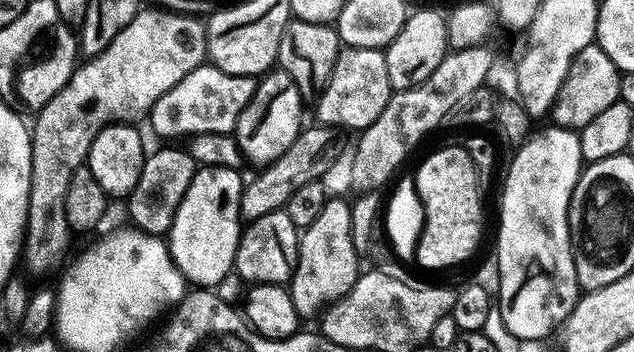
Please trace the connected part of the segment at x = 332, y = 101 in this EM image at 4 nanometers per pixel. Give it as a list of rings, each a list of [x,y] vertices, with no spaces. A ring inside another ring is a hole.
[[[344,47],[336,59],[334,73],[315,100],[316,115],[321,124],[342,129],[356,127],[363,129],[373,123],[386,109],[394,94],[390,85],[390,73],[386,73],[386,57],[378,47]]]

